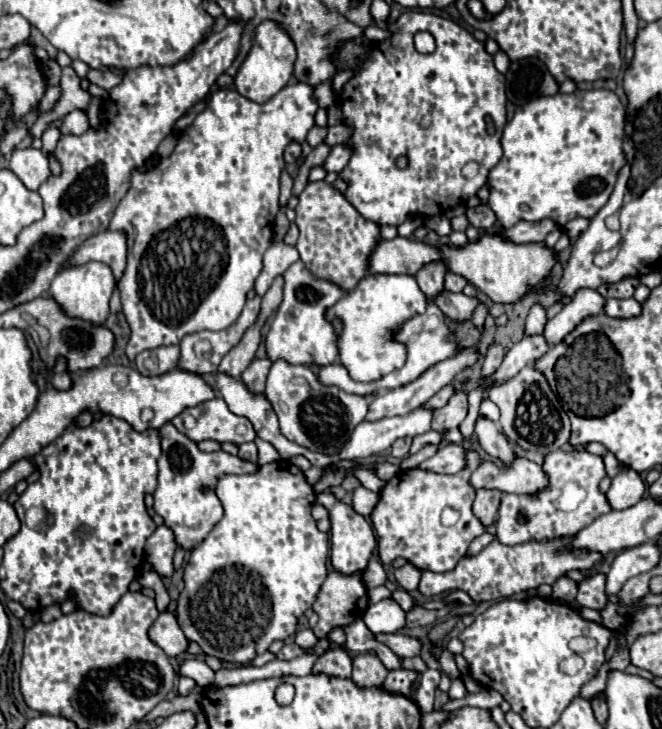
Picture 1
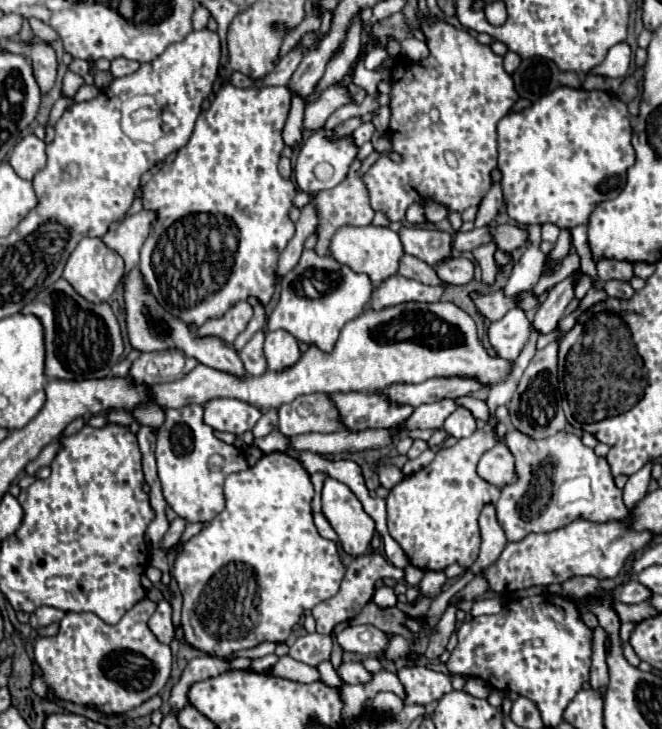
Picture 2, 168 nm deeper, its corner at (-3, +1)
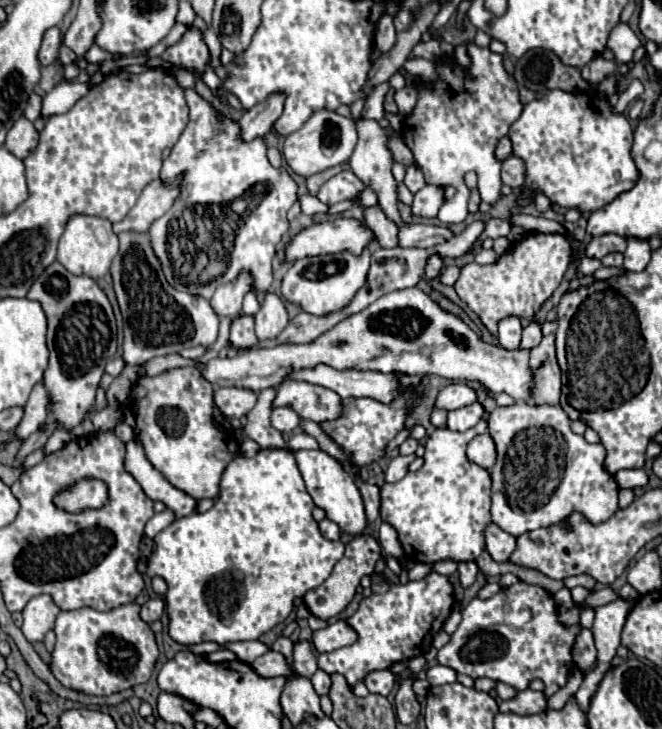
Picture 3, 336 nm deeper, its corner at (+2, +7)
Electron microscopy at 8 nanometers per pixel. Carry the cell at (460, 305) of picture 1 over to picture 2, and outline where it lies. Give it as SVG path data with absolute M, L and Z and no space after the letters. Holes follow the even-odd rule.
M403 253L403 257L399 259L399 273L403 277L407 277L407 279L417 279L417 281L427 283L427 285L443 283L437 277L437 273L435 273L435 269L431 265L427 265L425 261L421 261L421 259L413 257L413 255L407 255L407 253Z

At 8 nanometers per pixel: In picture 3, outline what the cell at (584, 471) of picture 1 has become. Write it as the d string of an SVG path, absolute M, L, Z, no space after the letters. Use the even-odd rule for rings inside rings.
M516 403L510 407L496 407L488 415L488 431L496 443L498 459L492 467L492 521L506 533L518 537L526 531L548 527L572 511L580 511L592 523L610 519L618 509L618 485L614 475L604 467L606 451L600 443L590 445L584 437L572 433L570 419L560 405L534 407L528 403Z

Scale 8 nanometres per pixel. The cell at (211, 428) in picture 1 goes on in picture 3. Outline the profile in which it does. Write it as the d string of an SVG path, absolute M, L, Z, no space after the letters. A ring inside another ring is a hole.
M220 387L214 391L214 405L220 409L224 417L244 417L254 405L258 395L250 389L236 389L236 387Z

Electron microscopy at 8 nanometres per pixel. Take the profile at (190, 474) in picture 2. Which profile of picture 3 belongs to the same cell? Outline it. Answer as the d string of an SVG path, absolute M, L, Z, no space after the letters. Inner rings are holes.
M176 367L158 377L142 377L122 405L124 421L144 445L146 457L154 469L196 501L218 497L222 471L240 455L236 437L218 429L212 411L212 385L202 379L198 367Z

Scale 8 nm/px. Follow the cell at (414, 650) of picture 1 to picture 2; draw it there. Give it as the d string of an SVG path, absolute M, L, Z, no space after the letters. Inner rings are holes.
M355 625L355 627L345 627L337 635L337 645L355 655L371 655L371 653L381 653L387 647L389 639L383 631L379 631L373 625Z

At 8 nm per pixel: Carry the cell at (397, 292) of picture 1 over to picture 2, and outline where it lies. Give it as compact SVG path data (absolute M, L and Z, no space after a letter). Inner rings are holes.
M393 275L391 279L383 281L379 287L375 287L371 297L371 309L379 311L383 307L399 305L405 301L423 301L433 303L439 301L443 295L443 285L425 285L421 281L403 279L401 275Z

